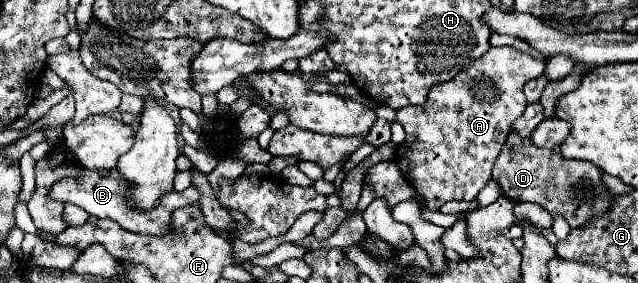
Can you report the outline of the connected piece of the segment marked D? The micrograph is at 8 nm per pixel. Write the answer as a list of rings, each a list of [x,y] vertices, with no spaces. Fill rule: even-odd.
[[[510,133],[500,157],[496,159],[492,179],[500,185],[504,197],[520,203],[532,201],[542,205],[552,217],[562,215],[572,229],[586,225],[594,217],[604,217],[614,205],[614,195],[602,181],[602,173],[588,161],[564,159],[560,153],[536,149],[530,139]]]

